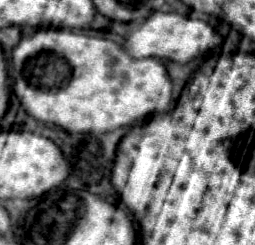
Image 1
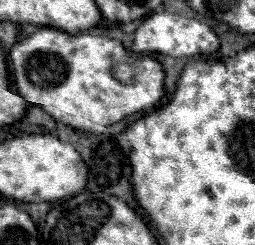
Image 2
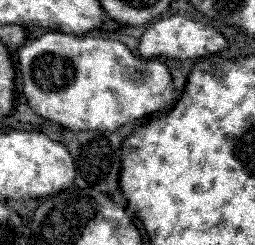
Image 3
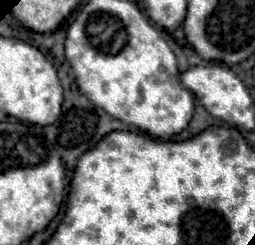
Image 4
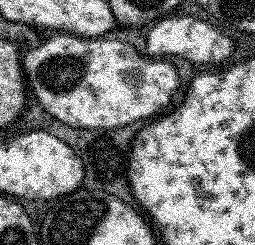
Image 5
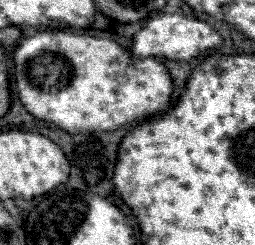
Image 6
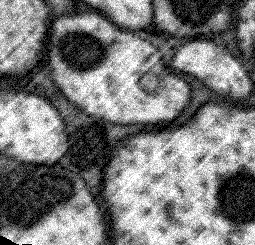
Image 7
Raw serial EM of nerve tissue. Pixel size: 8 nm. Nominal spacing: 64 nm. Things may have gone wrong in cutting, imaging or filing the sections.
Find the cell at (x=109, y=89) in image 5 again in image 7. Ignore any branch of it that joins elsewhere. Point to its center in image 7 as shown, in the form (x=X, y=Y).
(x=98, y=66)

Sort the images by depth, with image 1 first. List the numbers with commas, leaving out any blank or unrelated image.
1, 6, 4, 3, 2, 7, 5

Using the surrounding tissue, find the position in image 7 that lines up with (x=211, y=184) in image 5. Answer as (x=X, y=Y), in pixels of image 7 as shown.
(x=182, y=211)

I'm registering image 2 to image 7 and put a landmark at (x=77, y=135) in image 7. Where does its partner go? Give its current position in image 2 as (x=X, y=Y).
(x=94, y=156)

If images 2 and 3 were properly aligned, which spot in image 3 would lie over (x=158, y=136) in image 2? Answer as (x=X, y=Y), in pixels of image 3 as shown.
(x=167, y=139)

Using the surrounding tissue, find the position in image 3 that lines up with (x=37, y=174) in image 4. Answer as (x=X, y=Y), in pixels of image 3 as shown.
(x=96, y=222)

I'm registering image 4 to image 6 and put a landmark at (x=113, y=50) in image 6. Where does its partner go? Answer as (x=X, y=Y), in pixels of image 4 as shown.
(x=166, y=59)

